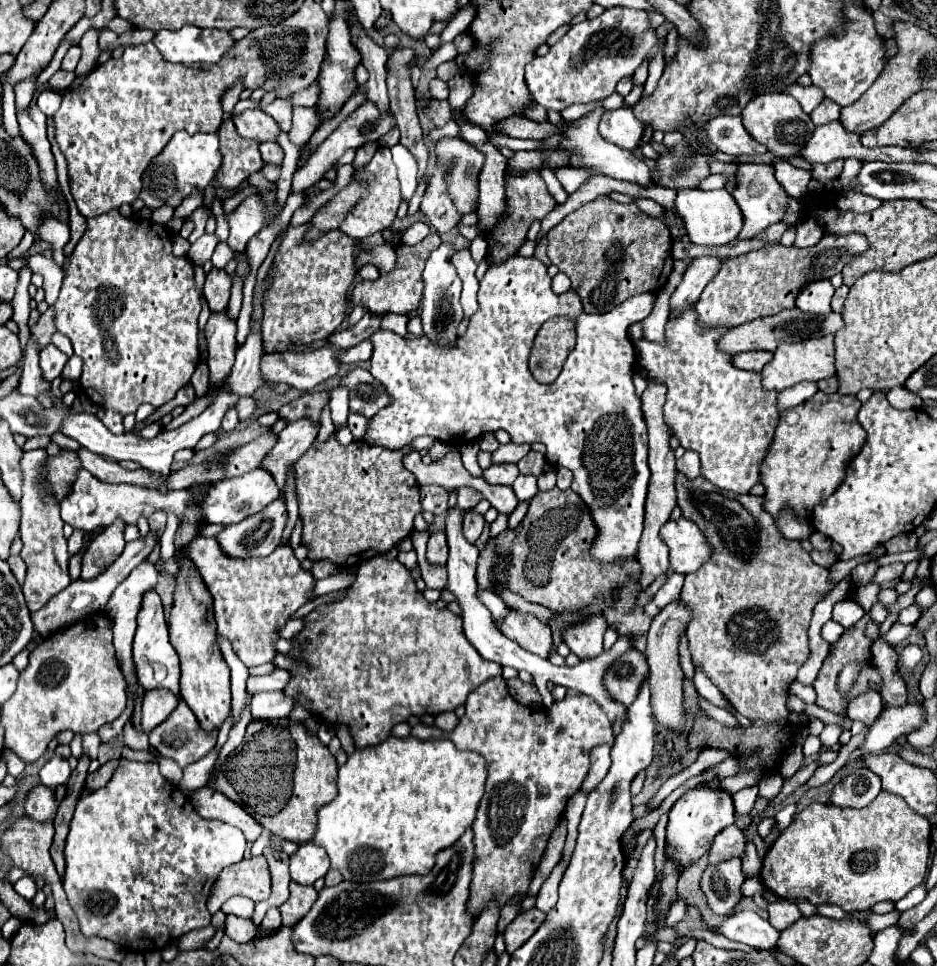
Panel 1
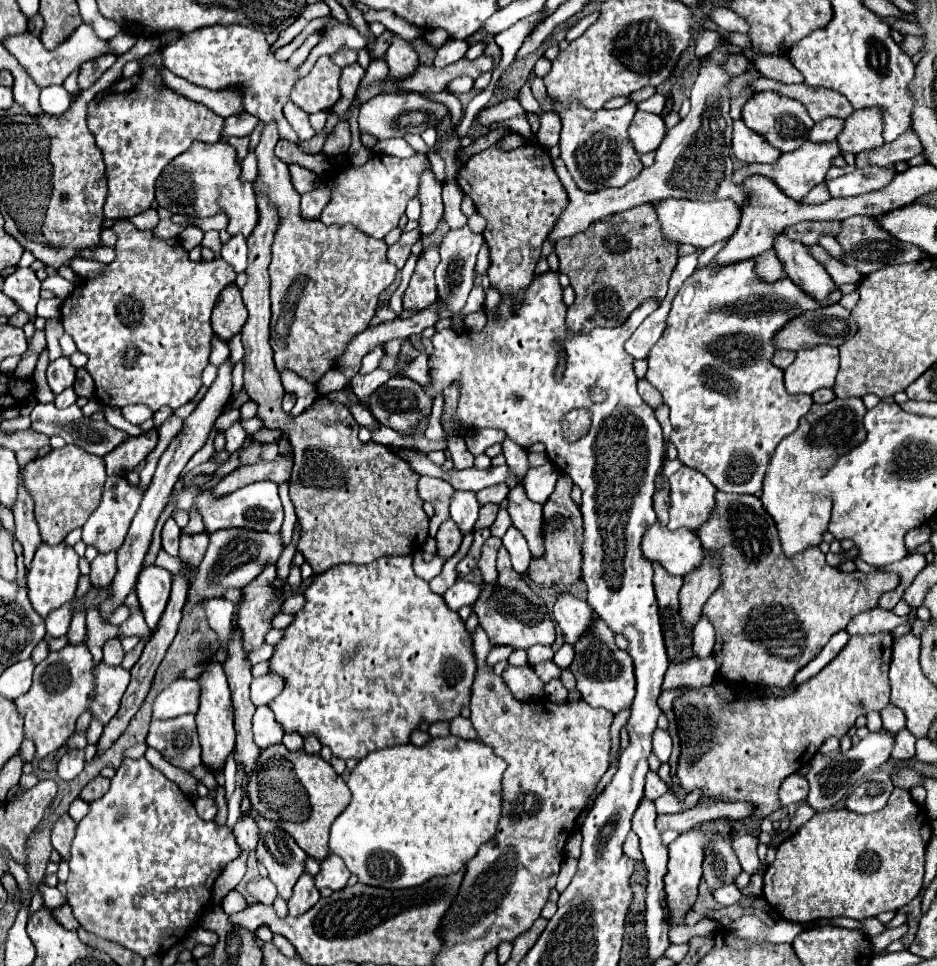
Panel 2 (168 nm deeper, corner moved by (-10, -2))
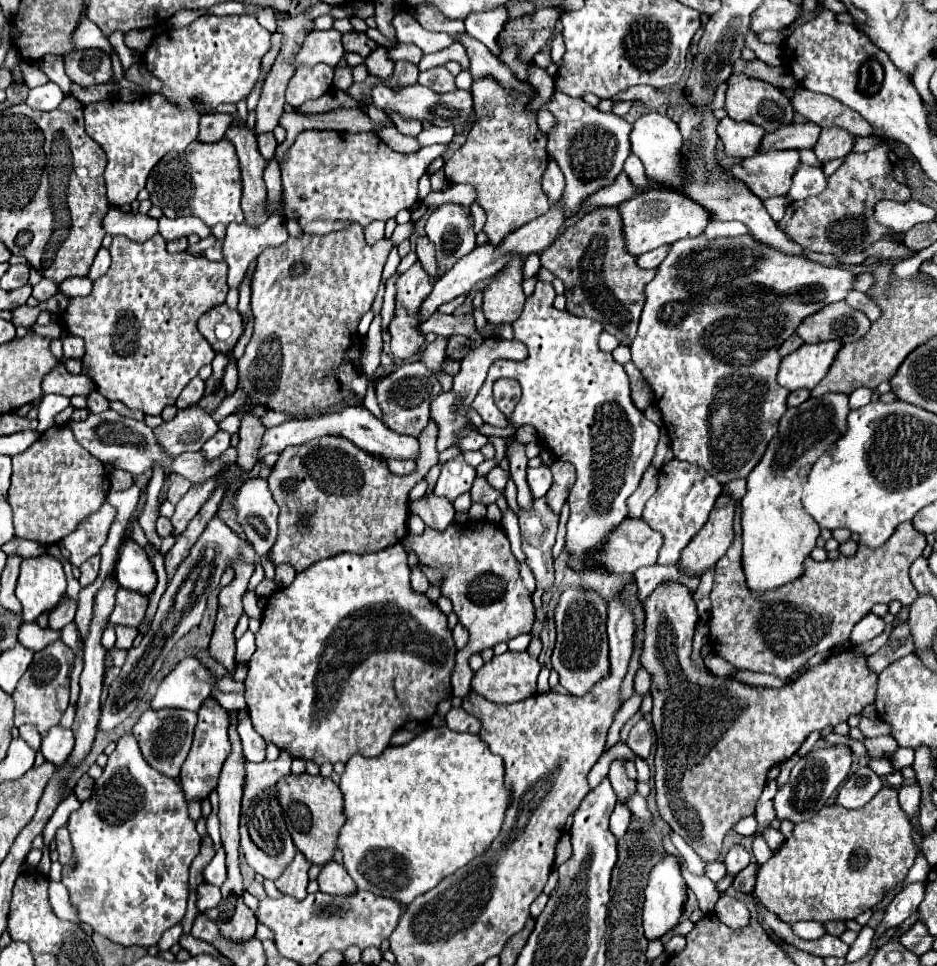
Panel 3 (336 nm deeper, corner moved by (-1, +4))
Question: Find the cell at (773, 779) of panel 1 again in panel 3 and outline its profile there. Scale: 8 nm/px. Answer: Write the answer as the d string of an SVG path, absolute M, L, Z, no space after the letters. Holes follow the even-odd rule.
M768 826L764 831L763 831L763 837L766 841L766 843L768 844L768 846L770 847L770 849L775 852L776 850L778 850L778 848L780 848L780 846L783 844L785 837L782 835L782 833L771 827Z

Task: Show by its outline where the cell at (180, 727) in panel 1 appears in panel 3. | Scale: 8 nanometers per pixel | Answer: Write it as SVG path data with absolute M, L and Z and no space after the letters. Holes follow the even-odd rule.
M146 710L138 724L132 728L132 734L136 736L144 760L156 768L158 772L176 778L180 774L180 766L188 756L192 734L196 726L196 714L190 710Z

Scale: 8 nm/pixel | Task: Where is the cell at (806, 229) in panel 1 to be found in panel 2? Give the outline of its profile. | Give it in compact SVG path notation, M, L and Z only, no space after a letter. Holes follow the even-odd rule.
M823 236L823 240L819 242L833 258L837 258L837 260L843 260L843 256L845 256L845 252L843 252L843 248L841 248L841 244L833 238L833 236Z

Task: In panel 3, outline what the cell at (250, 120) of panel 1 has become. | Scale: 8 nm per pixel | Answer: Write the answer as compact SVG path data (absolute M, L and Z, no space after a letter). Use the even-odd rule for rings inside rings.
M204 114L200 120L200 142L218 142L224 138L226 130L232 126L230 114Z

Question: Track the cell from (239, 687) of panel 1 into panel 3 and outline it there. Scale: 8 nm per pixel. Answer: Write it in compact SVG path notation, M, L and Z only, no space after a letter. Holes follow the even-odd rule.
M212 810L212 812L210 812L210 816L208 816L208 834L212 836L212 840L214 840L214 846L216 846L216 848L220 846L220 832L218 832L218 828L220 828L218 812L216 812L216 810Z

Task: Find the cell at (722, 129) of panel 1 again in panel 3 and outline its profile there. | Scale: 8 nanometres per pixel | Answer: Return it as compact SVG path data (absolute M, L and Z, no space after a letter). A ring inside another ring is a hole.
M726 116L720 120L718 136L728 156L744 160L758 154L758 146L764 138L764 130L752 122L738 122Z

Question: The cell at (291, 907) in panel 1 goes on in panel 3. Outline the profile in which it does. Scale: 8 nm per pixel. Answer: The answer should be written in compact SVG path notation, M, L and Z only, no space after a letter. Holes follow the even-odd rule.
M296 852L296 858L292 860L292 864L284 870L284 874L274 882L276 888L286 894L292 896L296 900L304 900L306 898L306 886L308 886L308 868L310 862L304 858L302 852Z

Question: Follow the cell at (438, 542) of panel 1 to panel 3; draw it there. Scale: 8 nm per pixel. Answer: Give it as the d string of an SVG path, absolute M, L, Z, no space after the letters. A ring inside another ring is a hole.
M432 494L428 498L420 498L416 502L410 502L410 514L418 514L428 528L442 532L454 522L456 510L446 498L438 498Z

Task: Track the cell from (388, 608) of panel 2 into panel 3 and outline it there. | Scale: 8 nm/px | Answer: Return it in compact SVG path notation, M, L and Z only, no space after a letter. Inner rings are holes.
M394 544L390 548L384 548L374 554L348 554L342 552L338 556L326 558L316 562L314 566L306 568L304 572L296 574L294 582L288 588L276 590L264 608L262 616L262 626L256 632L256 652L252 654L248 662L248 676L244 680L246 684L246 704L248 712L254 724L254 730L268 742L274 742L278 748L286 750L292 758L306 758L314 760L318 764L328 762L348 762L350 756L354 754L364 754L364 756L378 756L384 752L386 746L390 746L390 738L396 730L400 730L408 720L430 720L430 716L436 712L436 706L452 698L450 690L450 674L454 672L454 662L456 662L456 644L452 640L450 628L448 628L448 618L442 614L436 606L436 602L428 600L426 594L414 592L410 586L410 568L406 562L406 552L402 544Z

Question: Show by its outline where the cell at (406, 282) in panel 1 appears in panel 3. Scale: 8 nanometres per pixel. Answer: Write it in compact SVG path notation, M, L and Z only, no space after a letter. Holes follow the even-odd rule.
M414 262L396 280L396 314L390 322L392 354L398 360L410 360L424 348L424 336L418 332L418 308L432 292L432 282L420 262Z

